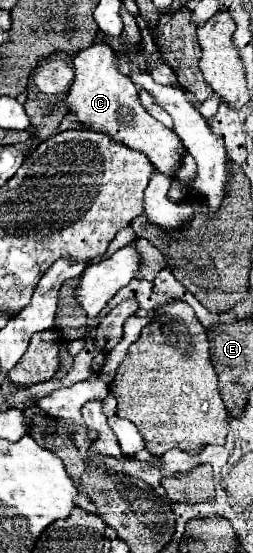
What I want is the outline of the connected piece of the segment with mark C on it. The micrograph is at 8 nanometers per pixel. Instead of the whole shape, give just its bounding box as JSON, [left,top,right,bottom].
[62,44,180,176]

